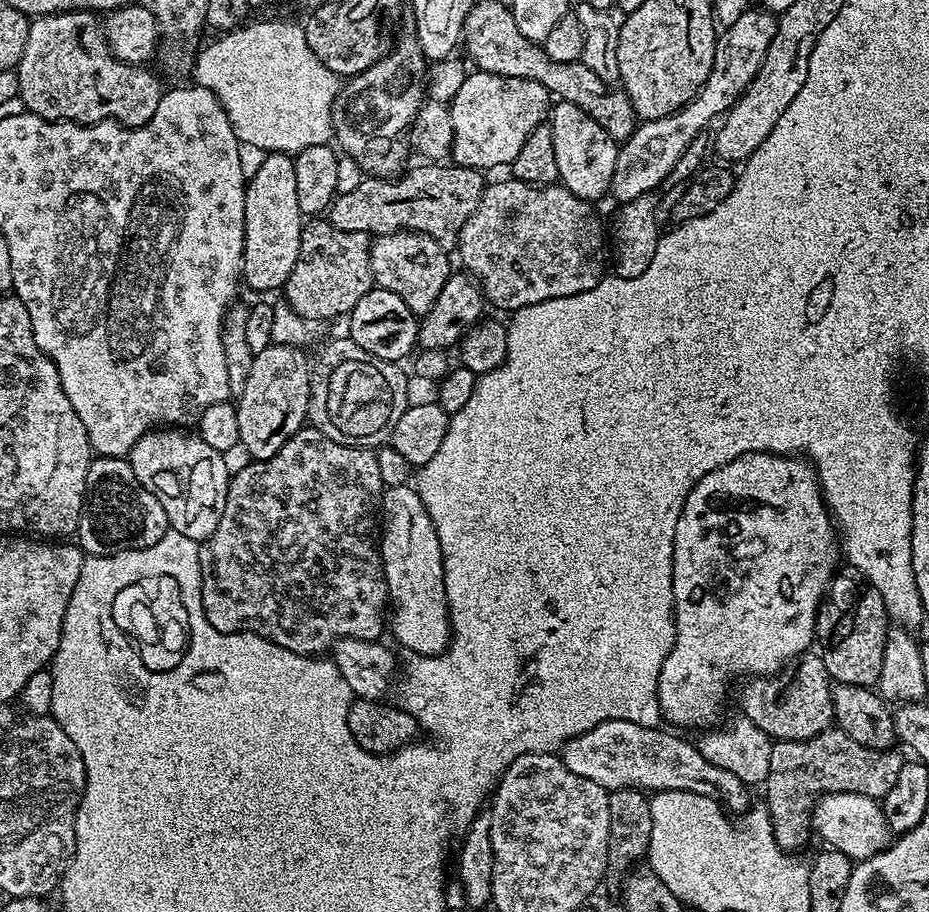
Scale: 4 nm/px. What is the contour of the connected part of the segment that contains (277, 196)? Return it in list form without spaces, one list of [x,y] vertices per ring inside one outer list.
[[[287,152],[267,153],[258,174],[246,180],[244,189],[244,259],[242,280],[256,292],[272,292],[283,289],[294,262],[298,262],[302,213],[298,210],[298,189],[294,179],[294,159]]]

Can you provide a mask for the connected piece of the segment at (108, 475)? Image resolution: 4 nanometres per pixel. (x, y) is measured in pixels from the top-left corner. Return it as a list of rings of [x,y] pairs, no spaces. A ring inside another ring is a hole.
[[[97,455],[86,474],[78,544],[87,555],[109,556],[131,548],[154,546],[170,529],[162,502],[140,479],[133,461],[123,456]]]

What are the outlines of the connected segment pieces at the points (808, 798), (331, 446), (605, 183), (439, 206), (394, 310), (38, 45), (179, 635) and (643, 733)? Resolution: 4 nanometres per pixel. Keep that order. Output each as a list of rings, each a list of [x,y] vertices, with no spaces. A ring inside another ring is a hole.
[[[829,730],[820,732],[809,740],[777,740],[773,743],[769,776],[762,783],[763,803],[772,820],[772,829],[778,846],[785,853],[796,854],[810,836],[810,813],[814,798],[828,792],[866,794],[872,800],[880,800],[894,786],[898,773],[906,763],[906,756],[897,750],[871,748],[854,742],[844,732]]]
[[[305,426],[294,435],[268,460],[252,460],[242,471],[229,479],[226,506],[222,518],[208,539],[200,544],[200,590],[202,606],[210,626],[219,632],[243,632],[251,630],[260,633],[270,642],[286,650],[294,650],[303,656],[324,654],[341,636],[377,640],[386,632],[386,609],[389,607],[388,584],[384,580],[384,567],[380,561],[377,537],[372,536],[372,519],[377,519],[378,505],[385,489],[382,474],[378,474],[378,458],[372,448],[357,448],[354,444],[339,444],[317,428]]]
[[[557,99],[551,105],[546,123],[550,126],[550,134],[554,134],[554,159],[558,161],[559,183],[589,202],[597,202],[604,195],[607,197],[620,152],[618,141],[610,138],[610,134],[606,134],[606,130],[586,114],[586,110],[574,106],[574,102]]]
[[[424,162],[421,168],[412,168],[408,173],[397,175],[395,178],[364,178],[361,184],[351,190],[350,193],[342,193],[337,195],[336,199],[332,201],[332,207],[326,213],[326,219],[329,224],[333,224],[338,230],[346,230],[347,232],[366,232],[375,234],[376,236],[384,236],[387,232],[403,232],[405,230],[410,232],[421,232],[430,238],[439,240],[441,242],[455,241],[460,235],[462,226],[466,222],[466,218],[470,218],[474,214],[474,210],[478,206],[478,202],[482,198],[486,187],[485,173],[475,168],[462,168],[459,166],[451,166],[452,168],[443,168],[445,165],[440,162]]]
[[[379,286],[372,287],[366,294],[362,294],[362,298],[358,298],[346,323],[348,323],[347,339],[356,343],[357,349],[365,357],[374,360],[407,361],[418,344],[420,325],[410,306],[406,306],[406,302],[398,298],[398,294]]]
[[[55,15],[38,16],[28,25],[26,50],[22,50],[20,63],[14,69],[21,105],[43,120],[53,122],[70,120],[74,124],[97,124],[103,120],[114,120],[126,128],[137,128],[150,122],[162,95],[162,87],[155,74],[147,72],[147,67],[116,59],[111,51],[105,50],[103,39],[91,40],[80,32],[60,32],[60,24],[56,20],[59,19]]]
[[[167,574],[143,576],[124,584],[112,598],[112,624],[127,627],[128,635],[138,637],[138,640],[140,632],[141,641],[136,644],[132,656],[144,664],[144,672],[148,672],[148,676],[167,677],[168,672],[180,669],[183,663],[196,656],[193,650],[188,650],[193,639],[188,622],[190,608],[182,608],[182,585],[177,584],[177,581],[176,576]]]
[[[610,719],[606,722],[599,723],[598,726],[592,727],[584,734],[576,735],[574,738],[565,741],[564,747],[561,749],[560,756],[565,766],[570,770],[574,770],[574,774],[578,774],[581,778],[590,778],[590,782],[598,782],[598,786],[609,790],[617,788],[639,788],[647,790],[649,793],[657,792],[679,792],[681,794],[708,794],[710,793],[710,770],[713,768],[710,762],[706,762],[706,758],[702,758],[699,747],[692,741],[676,736],[670,732],[666,732],[664,728],[652,728],[640,726],[637,723],[630,722],[628,719]]]

